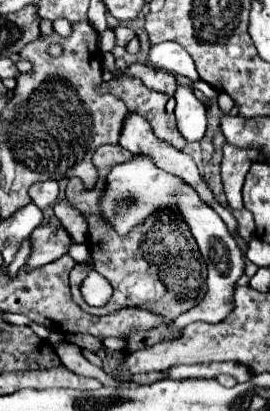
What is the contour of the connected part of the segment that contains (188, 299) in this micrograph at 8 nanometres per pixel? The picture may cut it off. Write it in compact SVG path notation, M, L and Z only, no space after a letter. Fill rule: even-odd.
M102 145L94 153L94 167L98 170L99 179L94 189L86 189L84 183L78 177L72 177L66 187L66 201L76 207L86 223L88 223L88 239L86 245L90 249L90 263L78 263L70 273L70 289L72 289L72 301L94 315L106 315L110 311L122 309L122 307L146 307L158 313L168 315L168 319L176 319L180 313L196 307L204 295L206 295L206 263L198 251L198 245L194 237L190 235L190 229L186 229L186 223L174 213L160 211L146 219L146 223L138 225L130 235L118 237L116 231L102 221L98 215L98 199L104 194L106 177L110 167L116 163L122 163L130 157L130 153L116 145ZM90 271L98 271L104 275L112 287L114 295L104 307L90 307L82 295L80 295L80 283Z

